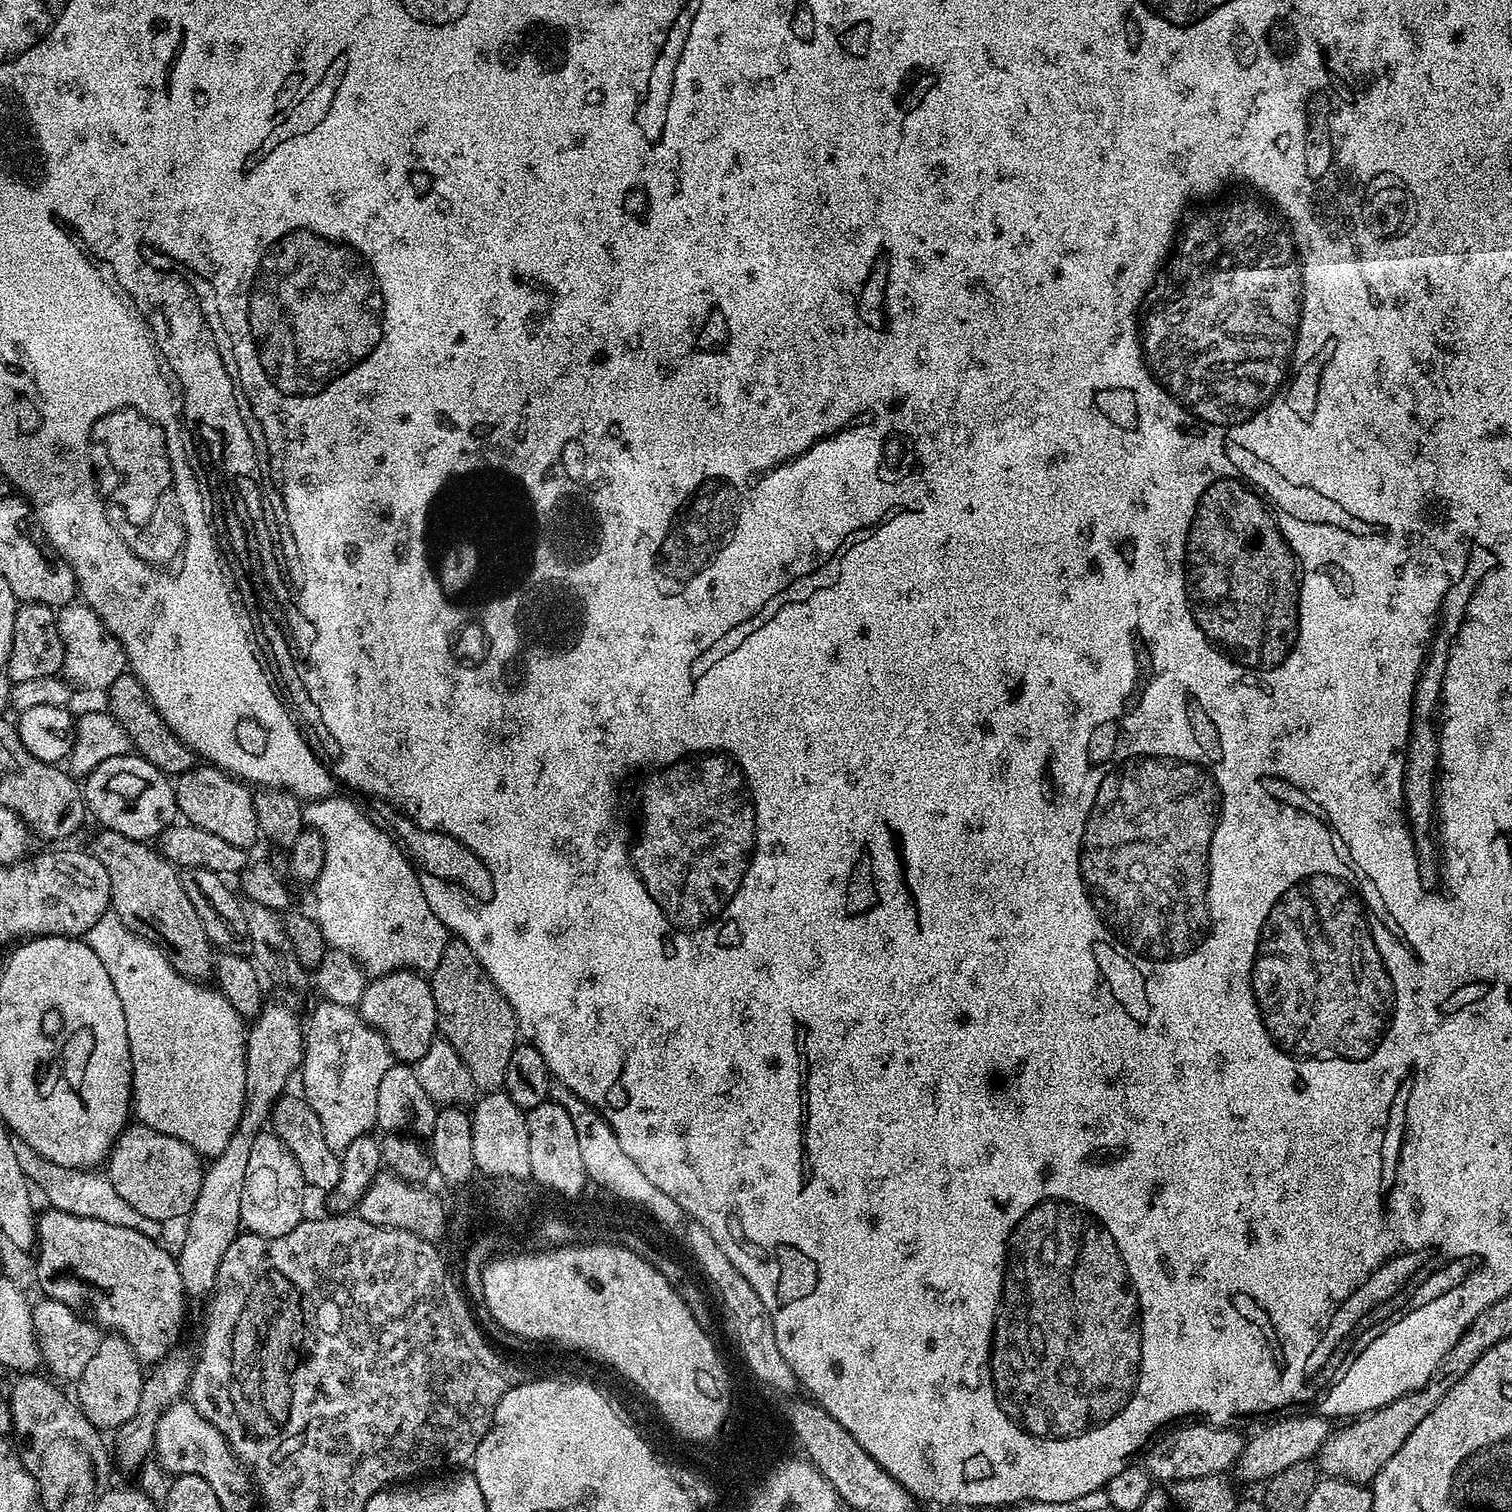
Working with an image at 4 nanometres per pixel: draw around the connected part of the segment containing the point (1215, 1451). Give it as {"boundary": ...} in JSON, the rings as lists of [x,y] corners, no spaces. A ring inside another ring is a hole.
{"boundary":[[[1192,1422],[1189,1424],[1192,1424],[1189,1428],[1176,1426],[1168,1430],[1173,1430],[1173,1432],[1165,1431],[1143,1453],[1143,1456],[1145,1455],[1144,1460],[1142,1459],[1143,1467],[1148,1469],[1148,1474],[1153,1481],[1189,1480],[1190,1478],[1224,1474],[1227,1473],[1227,1468],[1231,1469],[1239,1460],[1246,1440],[1245,1437],[1242,1438],[1235,1432],[1237,1430],[1235,1427],[1213,1426],[1207,1422]]]}

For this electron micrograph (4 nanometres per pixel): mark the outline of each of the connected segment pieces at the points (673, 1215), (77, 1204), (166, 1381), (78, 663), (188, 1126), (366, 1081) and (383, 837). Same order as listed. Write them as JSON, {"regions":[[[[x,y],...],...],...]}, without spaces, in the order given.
{"regions":[[[[553,1083],[551,1092],[572,1114],[572,1118],[576,1122],[576,1131],[580,1134],[584,1162],[596,1179],[604,1181],[604,1184],[609,1188],[614,1188],[621,1196],[629,1196],[633,1200],[640,1200],[640,1203],[648,1205],[652,1211],[656,1212],[656,1216],[660,1220],[675,1221],[678,1216],[684,1215],[678,1202],[674,1202],[674,1198],[670,1198],[670,1194],[658,1190],[658,1186],[654,1186],[654,1182],[650,1182],[650,1178],[646,1178],[646,1174],[642,1174],[642,1170],[638,1170],[636,1163],[623,1152],[614,1130],[595,1108],[582,1102],[582,1098],[578,1098],[578,1094],[570,1091],[565,1084]]],[[[15,1139],[16,1153],[22,1172],[26,1174],[29,1183],[48,1200],[47,1204],[57,1212],[74,1214],[75,1217],[94,1218],[96,1221],[107,1222],[114,1226],[126,1226],[136,1229],[144,1236],[159,1239],[164,1228],[163,1223],[156,1219],[145,1218],[130,1202],[117,1194],[114,1186],[109,1182],[107,1175],[96,1170],[60,1167],[42,1157],[24,1139]]],[[[175,1356],[151,1365],[150,1371],[144,1378],[142,1399],[138,1401],[138,1410],[134,1414],[134,1418],[130,1418],[130,1422],[126,1422],[121,1428],[115,1429],[116,1452],[114,1448],[114,1460],[115,1463],[117,1460],[124,1468],[139,1470],[144,1467],[150,1453],[156,1446],[158,1418],[171,1404],[185,1395],[188,1384],[192,1380],[193,1361],[187,1360],[184,1356]]],[[[73,602],[62,606],[56,613],[56,621],[58,634],[62,634],[64,643],[62,675],[69,684],[77,689],[89,688],[92,692],[103,693],[114,682],[114,678],[129,671],[126,650],[122,650],[120,637],[112,635],[105,628],[103,620],[88,608],[87,603]]],[[[105,914],[90,926],[86,933],[86,942],[94,954],[102,961],[102,966],[106,966],[106,974],[110,974],[110,982],[114,982],[114,991],[118,993],[118,999],[122,1001],[122,1014],[126,1014],[126,1038],[130,1042],[130,1062],[132,1063],[132,1106],[131,1111],[135,1119],[141,1124],[150,1126],[162,1134],[170,1134],[182,1142],[186,1142],[195,1152],[200,1153],[204,1158],[215,1158],[226,1150],[226,1144],[230,1142],[230,1136],[238,1126],[242,1118],[244,1109],[244,1099],[246,1098],[246,1058],[244,1057],[244,1045],[246,1043],[246,1020],[230,1006],[228,999],[223,996],[215,987],[204,982],[187,980],[170,962],[160,949],[148,940],[144,940],[138,934],[134,934],[121,922],[115,914]]],[[[325,999],[312,1012],[312,1017],[307,1017],[306,1031],[304,1034],[304,1063],[298,1072],[298,1080],[300,1076],[300,1084],[302,1095],[305,1102],[310,1106],[310,1110],[314,1110],[314,1114],[318,1114],[318,1122],[322,1122],[322,1134],[326,1134],[326,1142],[336,1153],[343,1153],[346,1146],[350,1146],[350,1142],[354,1142],[357,1138],[369,1135],[376,1128],[376,1115],[378,1114],[378,1085],[382,1082],[382,1078],[386,1075],[386,1070],[394,1062],[392,1051],[386,1046],[386,1042],[382,1038],[382,1034],[378,1030],[374,1030],[368,1023],[360,1017],[359,1011],[355,1007],[347,1008],[342,1005],[335,1005],[334,1002]]],[[[337,794],[327,796],[324,800],[305,803],[302,807],[305,825],[323,838],[326,850],[322,874],[318,874],[314,885],[314,915],[324,940],[329,949],[345,951],[352,956],[372,978],[401,970],[430,974],[436,969],[438,962],[442,962],[442,950],[446,950],[450,933],[438,914],[430,910],[430,902],[426,902],[426,894],[418,882],[413,861],[406,855],[405,849],[352,800],[355,799]]]]}

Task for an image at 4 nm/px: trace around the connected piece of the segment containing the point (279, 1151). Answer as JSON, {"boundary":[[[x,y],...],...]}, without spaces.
{"boundary":[[[261,1130],[258,1138],[254,1138],[250,1162],[246,1166],[246,1182],[242,1186],[241,1225],[255,1236],[278,1238],[282,1234],[290,1234],[290,1230],[294,1230],[294,1226],[305,1219],[304,1192],[306,1185],[294,1154],[290,1154],[275,1131]]]}

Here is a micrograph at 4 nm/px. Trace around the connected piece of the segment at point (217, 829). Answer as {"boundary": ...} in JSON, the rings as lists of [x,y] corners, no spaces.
{"boundary":[[[197,766],[175,777],[174,787],[176,811],[187,823],[210,830],[210,834],[218,834],[218,838],[245,850],[252,850],[261,839],[254,792],[244,781],[215,766]]]}

